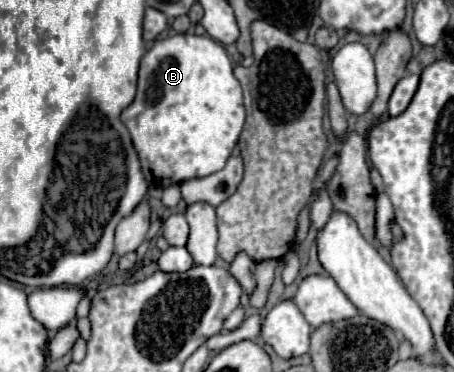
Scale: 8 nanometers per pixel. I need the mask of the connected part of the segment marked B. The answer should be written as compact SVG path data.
M191 32L157 40L141 60L137 96L131 106L121 112L121 122L127 126L133 138L133 146L139 154L149 186L169 188L173 184L209 176L221 170L231 156L245 122L241 86L233 76L233 66L225 46L209 36L197 36Z

